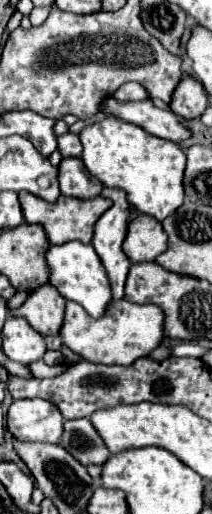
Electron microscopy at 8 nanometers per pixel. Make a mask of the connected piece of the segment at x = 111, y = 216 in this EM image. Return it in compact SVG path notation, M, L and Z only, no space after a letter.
M104 188L102 196L110 198L114 204L112 204L112 208L108 208L108 212L102 218L98 218L98 222L94 226L92 246L94 246L100 262L106 268L106 274L108 274L108 280L112 286L112 298L120 300L120 298L124 298L124 282L126 282L128 268L132 264L126 258L126 254L122 252L130 206L128 206L126 194L122 190Z

